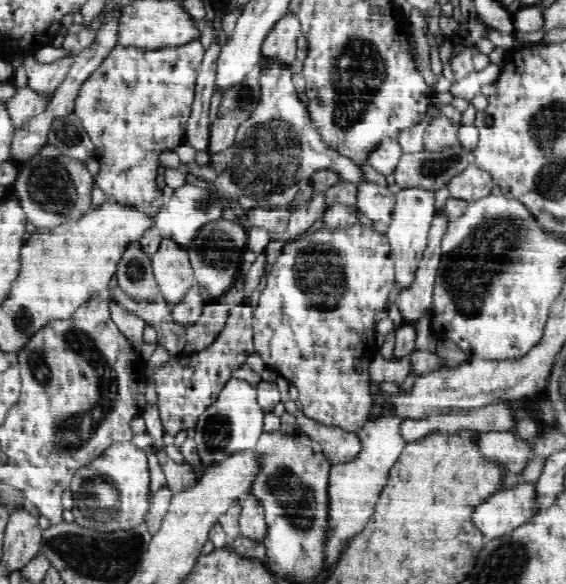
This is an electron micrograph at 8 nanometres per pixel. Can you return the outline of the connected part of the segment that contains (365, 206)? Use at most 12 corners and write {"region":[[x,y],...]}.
{"region":[[355,183],[355,204],[372,221],[389,225],[396,189]]}

